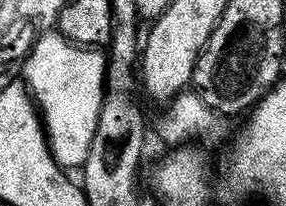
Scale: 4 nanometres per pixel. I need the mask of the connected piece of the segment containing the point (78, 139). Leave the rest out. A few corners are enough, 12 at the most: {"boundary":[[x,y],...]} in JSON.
{"boundary":[[57,30],[20,73],[54,160],[81,169],[107,57]]}

